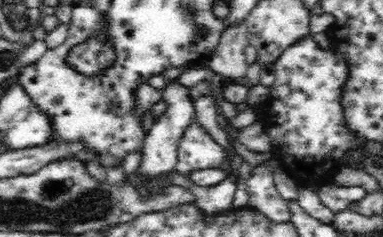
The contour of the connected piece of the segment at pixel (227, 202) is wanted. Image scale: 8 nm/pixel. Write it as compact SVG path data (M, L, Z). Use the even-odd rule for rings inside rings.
M174 171L170 175L172 175L172 184L174 186L188 189L193 193L196 197L197 207L202 212L216 215L232 210L232 199L234 199L234 193L236 193L236 186L229 179L220 181L218 185L201 187L184 179L180 172Z

